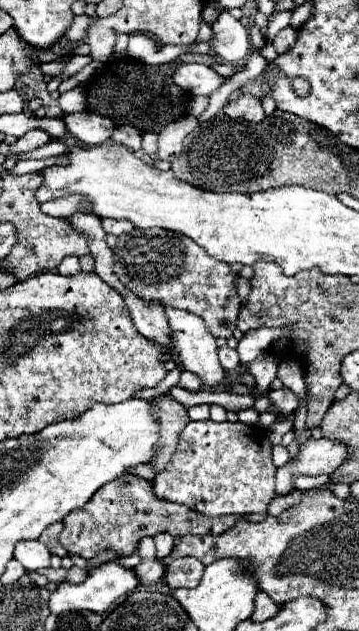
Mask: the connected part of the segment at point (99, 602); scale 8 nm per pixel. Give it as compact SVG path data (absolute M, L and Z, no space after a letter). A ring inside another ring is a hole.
M111 560L101 564L99 568L95 568L85 582L81 584L69 584L69 582L61 582L59 588L51 594L49 600L49 610L53 614L65 614L65 612L79 612L79 610L91 610L97 614L103 614L117 598L121 598L123 594L131 594L141 582L137 580L137 574L133 572L133 568L125 568L119 562Z

